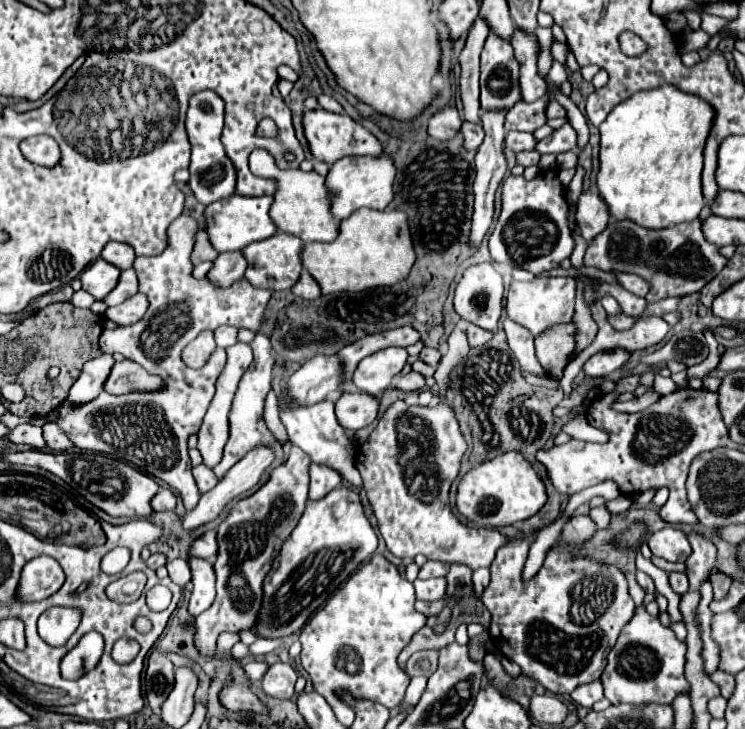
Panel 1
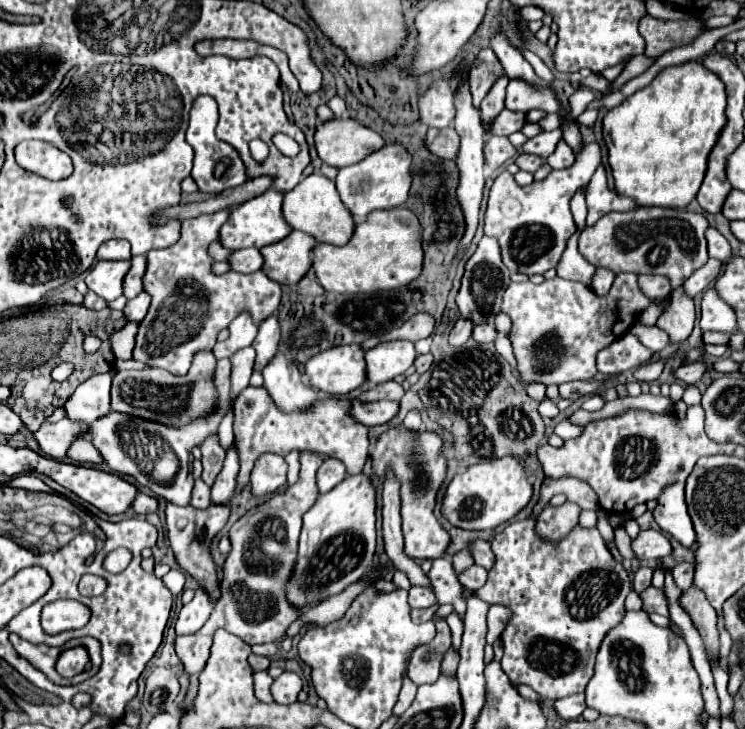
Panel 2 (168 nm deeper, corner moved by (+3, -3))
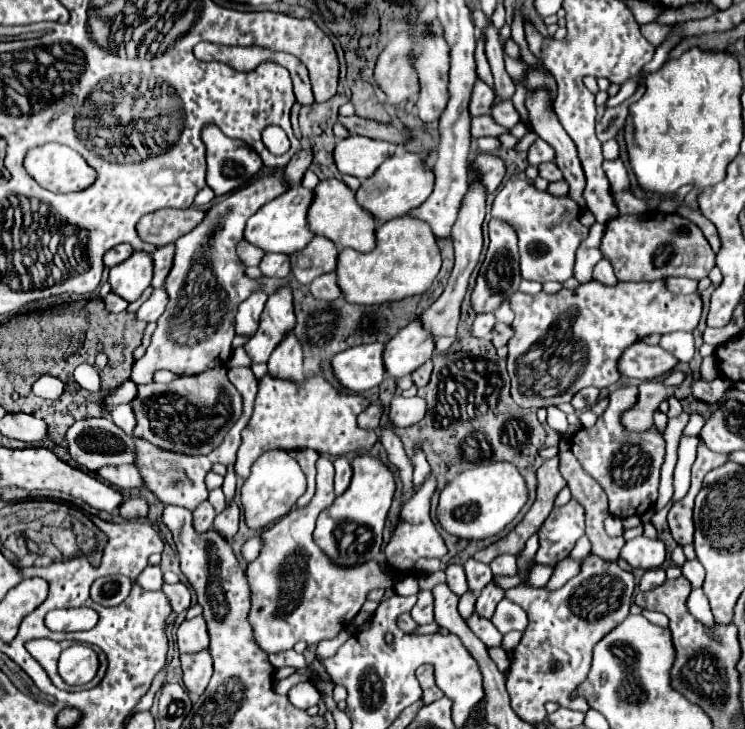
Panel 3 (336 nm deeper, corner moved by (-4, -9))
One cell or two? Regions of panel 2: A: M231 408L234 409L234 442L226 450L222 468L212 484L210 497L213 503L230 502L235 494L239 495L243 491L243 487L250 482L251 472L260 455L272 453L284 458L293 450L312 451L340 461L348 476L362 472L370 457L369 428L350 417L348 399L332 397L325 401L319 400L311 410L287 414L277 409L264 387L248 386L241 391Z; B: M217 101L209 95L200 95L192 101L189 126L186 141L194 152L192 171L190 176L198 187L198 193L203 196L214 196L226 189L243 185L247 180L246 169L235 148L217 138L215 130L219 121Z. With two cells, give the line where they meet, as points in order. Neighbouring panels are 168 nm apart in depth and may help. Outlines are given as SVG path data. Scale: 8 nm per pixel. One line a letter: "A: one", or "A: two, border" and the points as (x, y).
A: two, border (234, 442), (238, 452), (239, 463), (238, 471), (235, 475), (234, 494)
B: one

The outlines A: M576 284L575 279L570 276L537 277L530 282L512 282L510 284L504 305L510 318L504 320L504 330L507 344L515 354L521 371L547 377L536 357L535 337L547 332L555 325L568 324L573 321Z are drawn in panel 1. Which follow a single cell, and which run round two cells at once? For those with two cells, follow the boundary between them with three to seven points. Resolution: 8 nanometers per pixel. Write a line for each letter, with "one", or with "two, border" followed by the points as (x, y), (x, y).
A: two, border (510, 319), (521, 323), (535, 336)

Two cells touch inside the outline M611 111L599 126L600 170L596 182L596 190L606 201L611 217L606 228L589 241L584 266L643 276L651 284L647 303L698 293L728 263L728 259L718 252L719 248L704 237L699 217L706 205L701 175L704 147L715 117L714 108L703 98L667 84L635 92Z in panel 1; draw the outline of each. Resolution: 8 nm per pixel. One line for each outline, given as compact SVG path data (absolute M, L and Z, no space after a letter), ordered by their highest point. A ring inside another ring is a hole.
M667 84L635 92L611 110L599 126L599 196L606 201L611 217L628 219L640 227L659 229L695 220L706 205L702 193L704 147L713 126L714 108L703 98Z
M610 217L606 228L589 241L583 263L598 270L643 276L651 284L646 301L656 303L664 298L698 293L713 280L728 263L718 249L704 237L700 217L659 229L644 228L628 219Z

